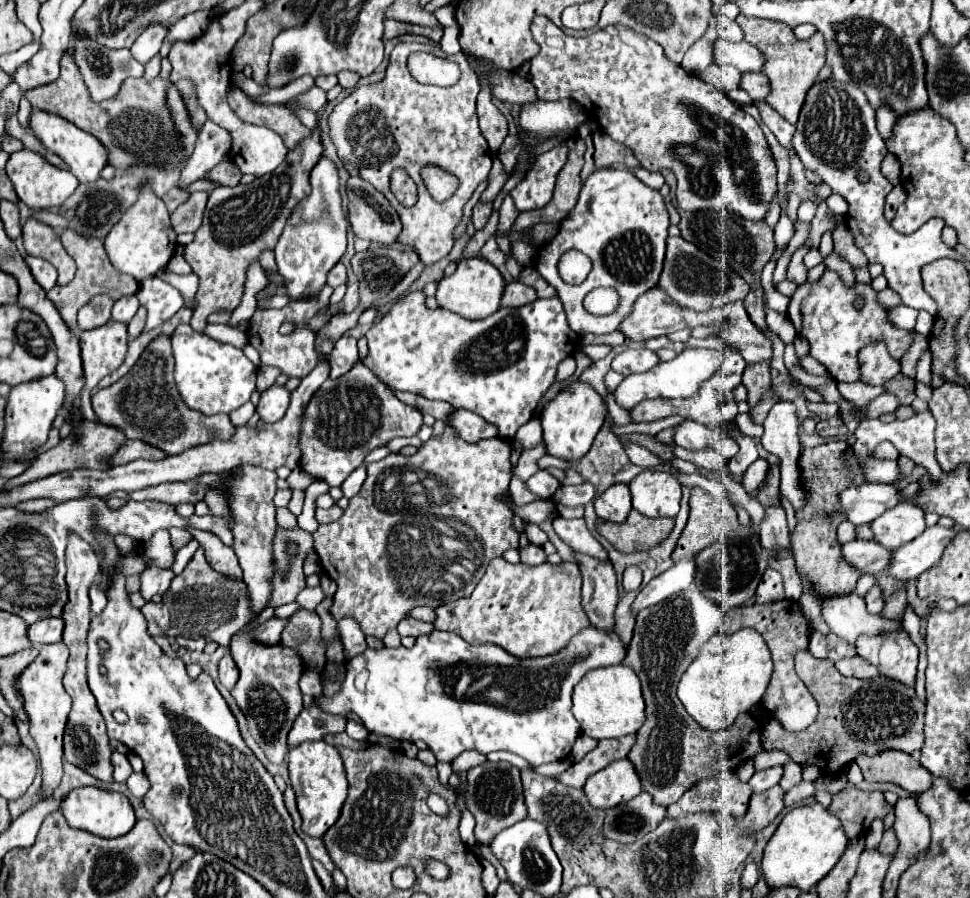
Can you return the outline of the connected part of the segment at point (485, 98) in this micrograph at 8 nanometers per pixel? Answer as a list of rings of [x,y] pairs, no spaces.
[[[480,88],[478,104],[476,104],[480,130],[482,130],[484,138],[488,140],[488,146],[490,146],[492,154],[496,154],[500,144],[502,144],[502,140],[508,134],[508,124],[506,124],[504,114],[490,100],[492,100],[492,90],[482,90]]]

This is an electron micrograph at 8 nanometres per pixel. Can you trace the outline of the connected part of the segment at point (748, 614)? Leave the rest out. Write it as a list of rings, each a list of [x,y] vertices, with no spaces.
[[[784,598],[778,602],[770,602],[770,604],[750,604],[750,606],[740,606],[736,610],[730,610],[724,618],[724,632],[732,634],[740,628],[758,630],[762,634],[762,638],[766,640],[770,654],[772,654],[774,672],[772,672],[770,684],[766,688],[766,694],[760,702],[762,708],[768,712],[770,718],[776,718],[788,732],[806,730],[816,720],[818,706],[816,706],[816,700],[812,698],[812,694],[806,690],[804,682],[794,672],[794,656],[800,650],[808,650],[808,642],[810,642],[810,634],[812,634],[812,628],[802,614],[800,602],[798,600],[792,602],[792,600]]]

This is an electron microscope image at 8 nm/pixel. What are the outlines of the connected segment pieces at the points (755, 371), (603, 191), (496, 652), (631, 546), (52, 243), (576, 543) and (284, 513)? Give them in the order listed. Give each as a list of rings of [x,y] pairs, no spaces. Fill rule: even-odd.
[[[760,362],[756,366],[746,366],[742,384],[748,390],[750,408],[754,408],[758,404],[762,392],[766,388],[770,388],[770,384],[772,384],[772,380],[770,380],[770,362]]]
[[[596,170],[588,176],[582,186],[578,204],[560,222],[560,230],[552,242],[544,244],[536,256],[538,272],[550,286],[556,288],[558,298],[566,308],[568,324],[576,334],[608,334],[618,330],[620,322],[630,316],[636,298],[658,286],[666,252],[668,226],[670,216],[662,194],[640,182],[630,172]],[[566,250],[580,250],[592,260],[592,272],[580,286],[564,284],[556,270],[556,264]],[[598,286],[610,286],[622,298],[622,304],[612,316],[594,316],[582,306],[584,296]]]
[[[588,626],[586,630],[576,634],[570,640],[568,648],[560,650],[558,654],[544,658],[524,658],[524,660],[508,654],[506,650],[494,644],[472,646],[458,634],[432,630],[432,634],[418,636],[414,648],[404,648],[404,646],[380,648],[380,650],[368,648],[366,652],[354,656],[352,660],[348,660],[346,682],[342,682],[340,690],[334,696],[322,696],[316,702],[328,714],[354,712],[372,734],[390,736],[394,740],[404,740],[404,742],[424,740],[440,762],[452,762],[464,750],[478,750],[482,754],[488,754],[492,750],[508,750],[522,756],[532,766],[542,766],[548,762],[566,760],[580,734],[580,724],[572,714],[574,686],[588,670],[620,664],[624,660],[624,654],[626,650],[618,634],[602,632],[596,630],[594,626]],[[458,664],[466,664],[460,666],[460,670],[464,668],[472,676],[472,682],[464,690],[456,688],[456,684],[452,688],[446,688],[444,672]],[[362,670],[368,672],[368,682],[364,692],[360,692],[354,684],[356,676]]]
[[[632,510],[624,524],[598,520],[598,534],[604,536],[616,550],[630,554],[636,550],[650,550],[658,546],[672,532],[674,518],[646,518]]]
[[[30,218],[22,228],[24,248],[30,256],[38,256],[48,260],[58,270],[58,284],[64,286],[74,278],[76,264],[64,250],[60,236],[54,228]]]
[[[556,516],[554,518],[554,530],[556,534],[574,550],[574,552],[582,552],[588,556],[596,556],[600,560],[608,560],[606,550],[600,546],[600,542],[590,534],[590,530],[586,528],[584,518],[576,518],[576,520],[566,520]]]
[[[278,508],[278,512],[276,512],[276,520],[278,520],[278,526],[280,528],[296,528],[298,524],[296,524],[296,516],[288,510],[288,508]]]

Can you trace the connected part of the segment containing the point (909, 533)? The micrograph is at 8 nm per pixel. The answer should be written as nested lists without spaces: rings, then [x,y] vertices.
[[[908,502],[898,504],[892,510],[886,510],[880,518],[876,518],[872,522],[872,530],[874,538],[882,546],[896,550],[926,530],[924,512]]]

